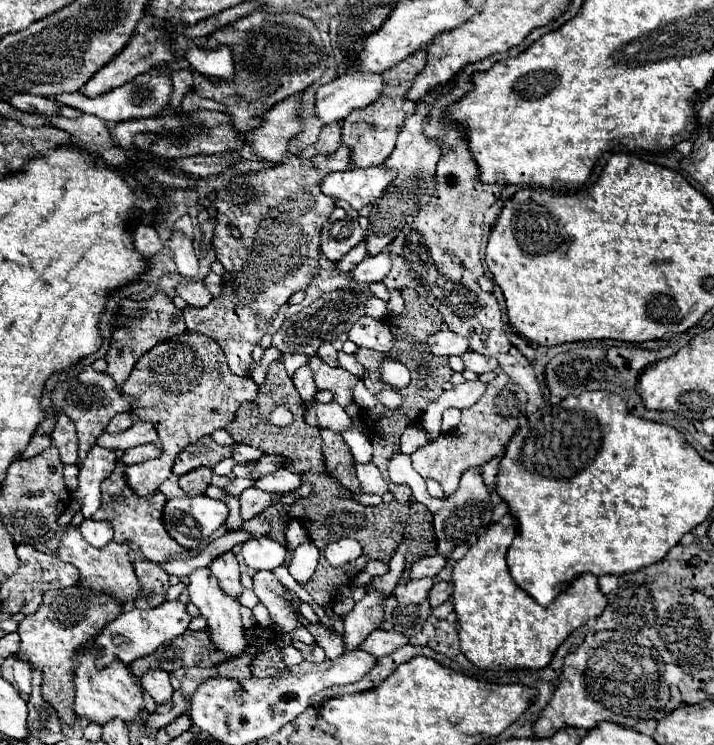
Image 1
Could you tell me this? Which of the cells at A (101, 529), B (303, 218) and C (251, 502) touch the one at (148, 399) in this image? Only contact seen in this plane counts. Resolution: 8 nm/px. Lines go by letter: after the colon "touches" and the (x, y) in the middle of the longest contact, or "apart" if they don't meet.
A: apart
B: touches (221, 350)
C: apart

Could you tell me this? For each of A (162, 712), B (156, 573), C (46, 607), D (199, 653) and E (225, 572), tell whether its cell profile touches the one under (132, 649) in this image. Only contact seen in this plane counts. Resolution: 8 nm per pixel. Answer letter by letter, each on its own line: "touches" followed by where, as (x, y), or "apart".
A: apart
B: touches (149, 608)
C: touches (108, 622)
D: touches (157, 647)
E: apart

